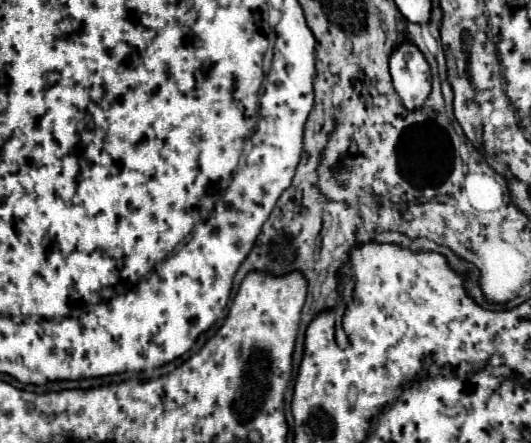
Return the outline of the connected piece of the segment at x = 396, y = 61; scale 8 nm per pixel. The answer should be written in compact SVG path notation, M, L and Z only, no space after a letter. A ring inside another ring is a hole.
M412 43L400 45L390 55L390 75L394 89L408 111L422 109L432 91L432 75L424 55Z

